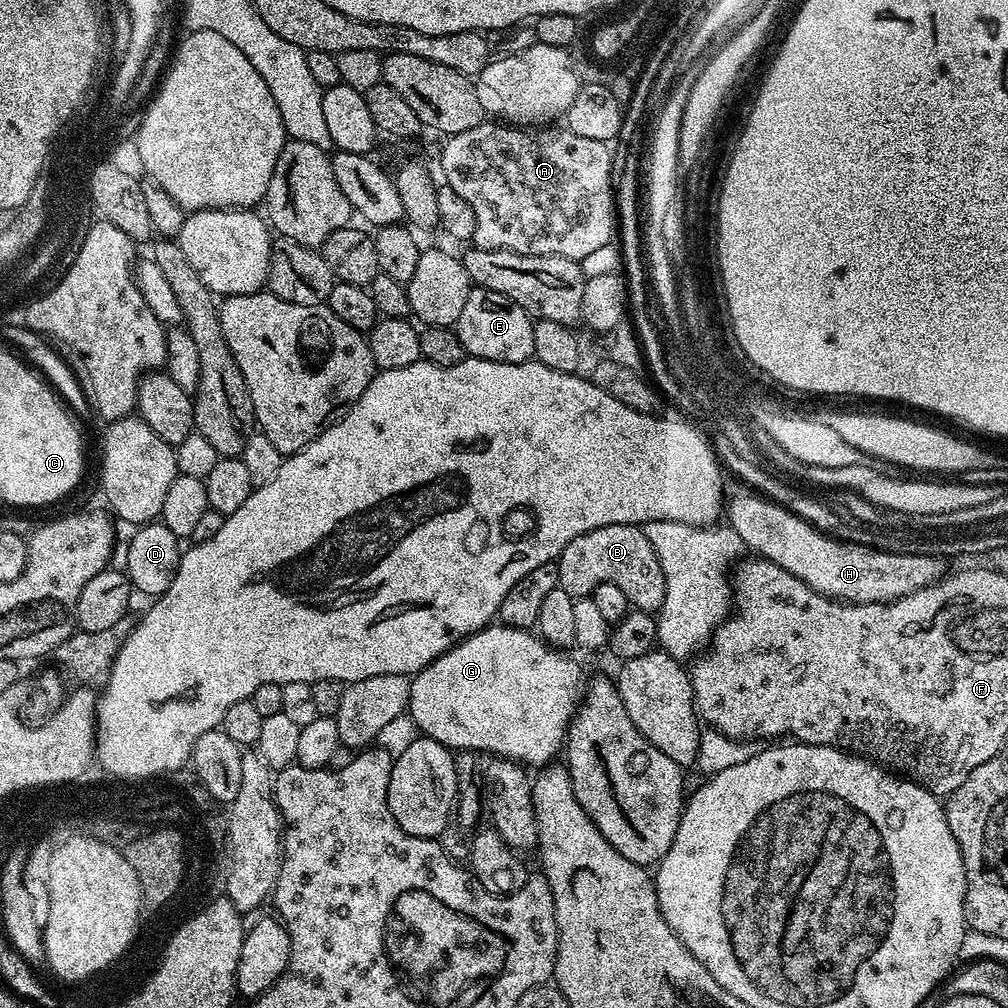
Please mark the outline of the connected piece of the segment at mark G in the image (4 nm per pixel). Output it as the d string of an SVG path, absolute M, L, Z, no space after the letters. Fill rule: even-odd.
M493 622L487 628L481 628L480 631L468 636L458 644L453 644L449 652L444 652L430 666L426 666L421 672L415 673L411 677L412 689L408 699L407 715L412 717L417 729L423 735L432 740L445 744L450 750L463 750L465 752L492 752L493 757L503 758L513 762L519 762L525 766L531 766L539 770L555 761L556 756L561 755L562 749L566 744L568 726L572 722L572 716L576 713L578 703L582 698L582 683L580 684L580 664L576 660L568 657L569 653L564 650L557 650L553 645L540 639L535 631L526 628L511 628L508 624Z

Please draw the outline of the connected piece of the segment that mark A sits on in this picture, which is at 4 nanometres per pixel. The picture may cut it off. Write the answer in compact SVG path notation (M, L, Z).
M485 122L474 126L474 130L462 130L462 134L454 134L443 142L444 149L440 152L440 168L444 171L443 183L449 184L466 203L474 210L474 234L471 243L477 248L486 250L506 250L527 256L561 256L574 261L581 261L586 254L594 254L601 246L613 243L614 229L618 220L614 215L614 172L612 176L612 152L607 143L594 138L582 138L582 134L574 134L567 126L539 126L529 130L527 127L509 126L504 122Z

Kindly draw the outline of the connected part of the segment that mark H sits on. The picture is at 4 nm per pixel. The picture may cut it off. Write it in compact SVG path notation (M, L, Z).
M760 494L752 496L736 496L727 501L726 524L742 538L745 549L755 554L761 560L769 560L782 570L794 574L794 578L802 578L806 586L824 596L831 596L834 600L842 600L850 604L886 604L906 594L916 592L919 588L925 588L935 584L945 575L945 561L938 556L911 556L908 552L889 552L876 546L845 542L840 538L833 538L829 533L820 531L815 524L810 524L788 511L783 504L775 500L765 498Z

